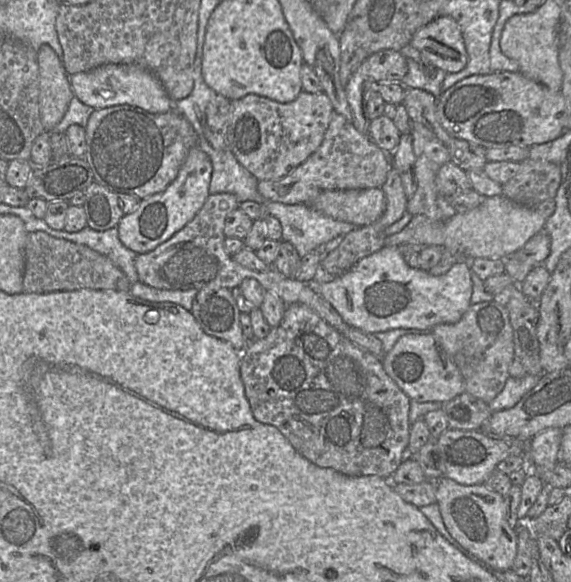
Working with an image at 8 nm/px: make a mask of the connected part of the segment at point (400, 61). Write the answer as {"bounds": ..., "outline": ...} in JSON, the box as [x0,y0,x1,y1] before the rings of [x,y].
{"bounds":[367,50,408,82],"outline":[[[381,50],[371,54],[367,62],[367,75],[375,82],[403,81],[408,71],[408,59],[401,51]]]}

